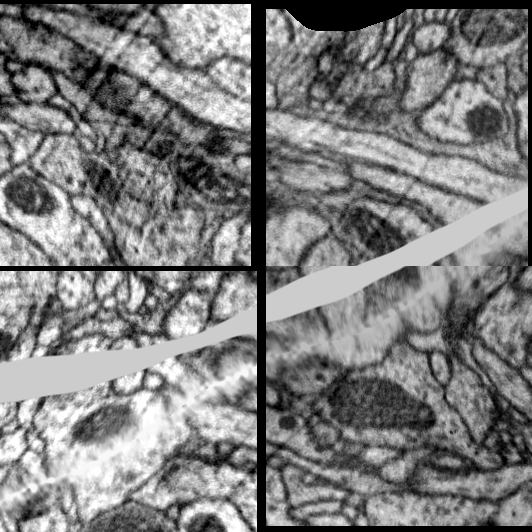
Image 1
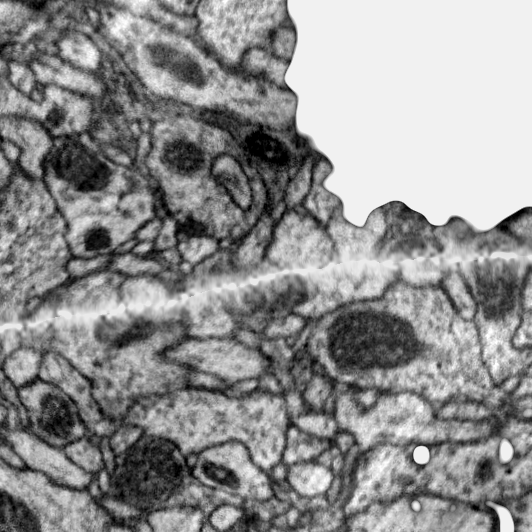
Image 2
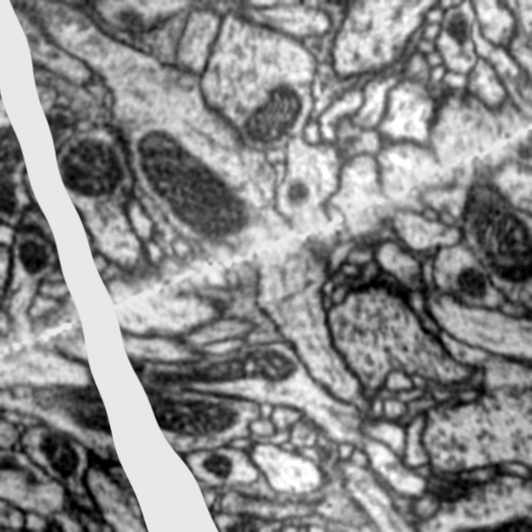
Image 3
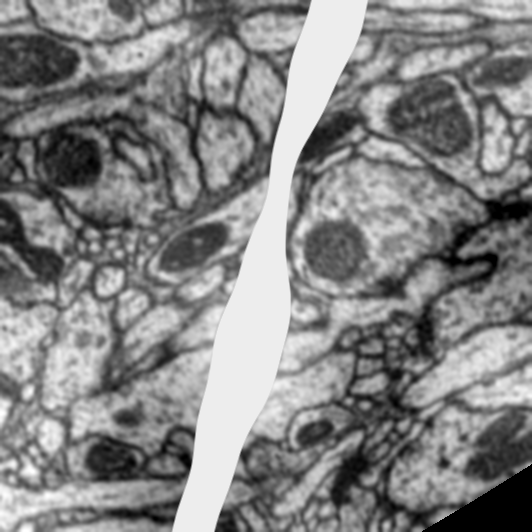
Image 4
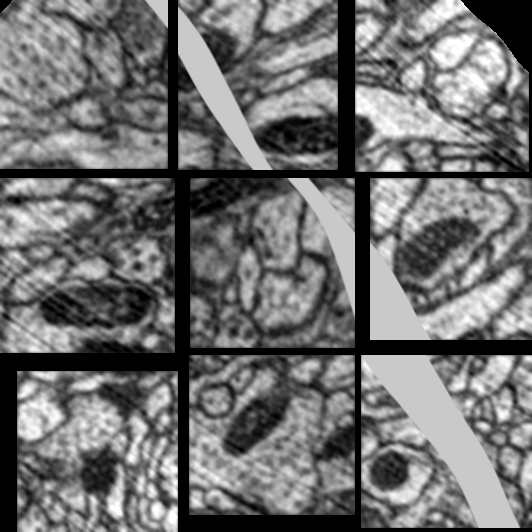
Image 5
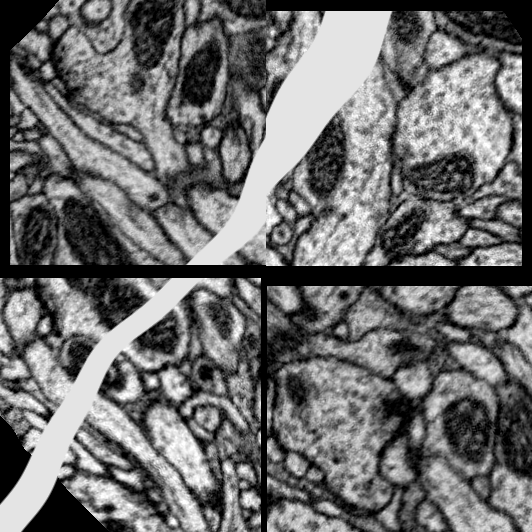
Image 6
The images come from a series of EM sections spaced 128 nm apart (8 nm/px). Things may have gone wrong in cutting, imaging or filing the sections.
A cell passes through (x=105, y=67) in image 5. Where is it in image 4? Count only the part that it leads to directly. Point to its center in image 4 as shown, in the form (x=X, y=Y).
(x=169, y=7)

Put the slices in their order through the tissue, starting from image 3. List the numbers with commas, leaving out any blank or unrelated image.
3, 6, 4, 2, 1, 5

